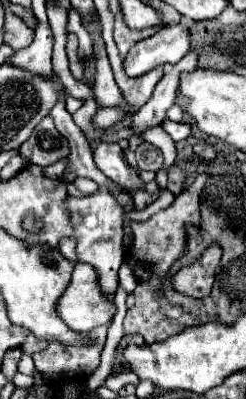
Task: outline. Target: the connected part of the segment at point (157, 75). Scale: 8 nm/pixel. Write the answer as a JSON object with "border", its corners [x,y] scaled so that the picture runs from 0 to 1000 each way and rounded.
{"border":[[[663,170],[614,175],[598,190],[581,185],[573,195],[508,195],[508,185],[492,185],[492,175],[467,180],[476,216],[508,246],[508,261],[533,266],[533,276],[524,276],[533,286],[549,286],[598,256],[630,211],[654,201],[654,190],[663,190]]]}

